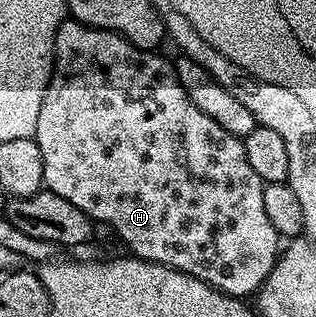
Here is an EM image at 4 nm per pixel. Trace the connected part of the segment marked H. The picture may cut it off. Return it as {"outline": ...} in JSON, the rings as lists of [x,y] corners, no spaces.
{"outline":[[[63,20],[56,34],[54,43],[54,72],[50,75],[48,86],[44,90],[44,102],[40,102],[40,118],[36,118],[36,134],[34,140],[40,146],[40,154],[44,154],[44,184],[47,189],[66,198],[68,202],[99,225],[107,224],[124,243],[129,251],[141,260],[151,260],[157,264],[167,264],[169,268],[179,268],[182,272],[193,274],[208,286],[220,290],[229,296],[250,298],[257,293],[268,274],[274,269],[280,255],[280,237],[276,226],[272,226],[268,214],[264,210],[264,190],[262,179],[248,162],[248,154],[244,154],[243,137],[228,134],[219,124],[212,122],[208,114],[196,110],[184,94],[184,86],[180,86],[180,78],[176,74],[173,63],[158,56],[157,51],[137,48],[132,42],[114,32],[106,32],[103,28],[89,28],[78,20]]]}

